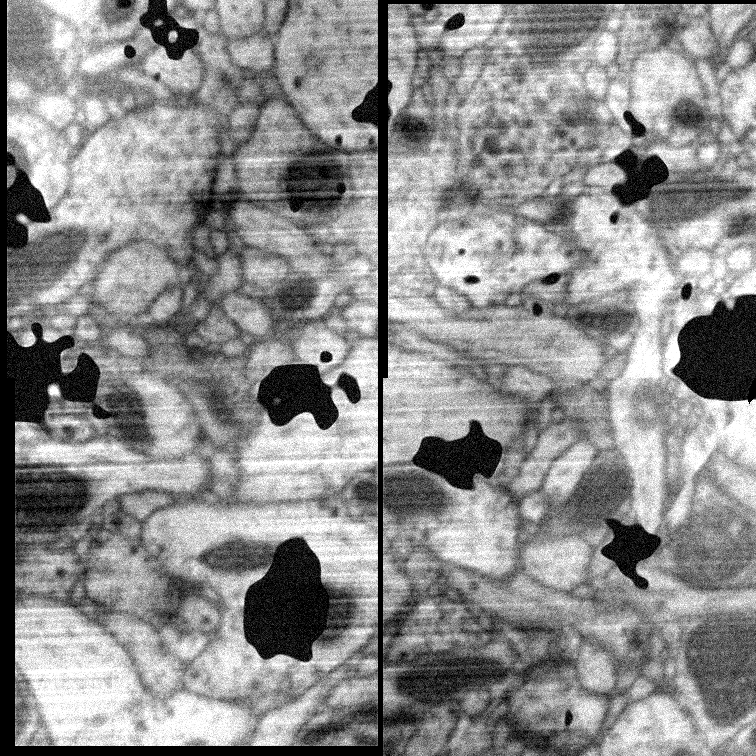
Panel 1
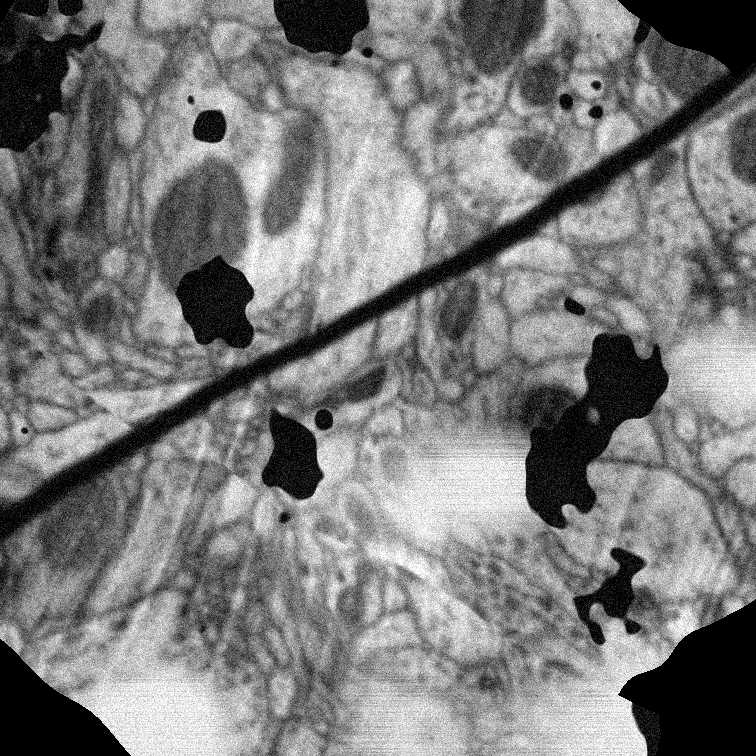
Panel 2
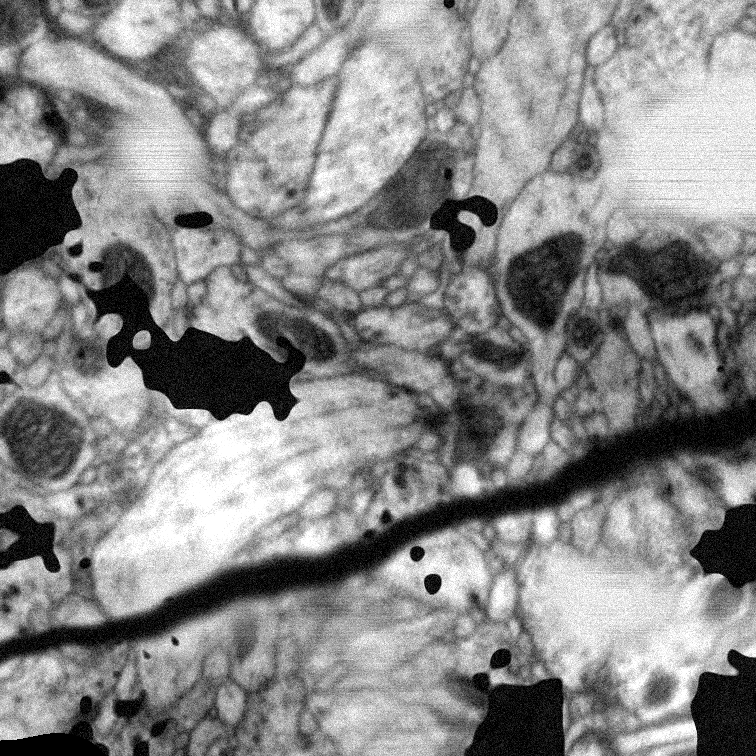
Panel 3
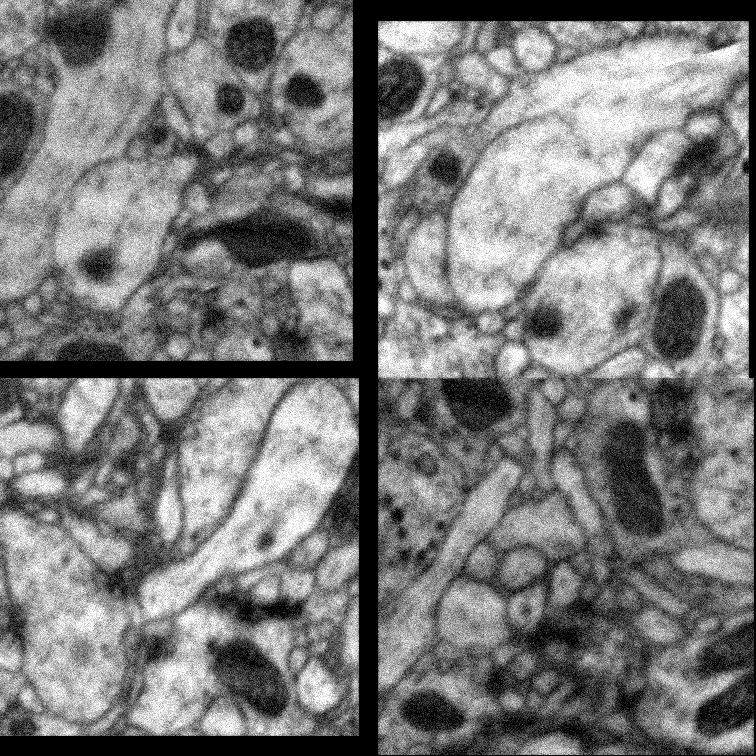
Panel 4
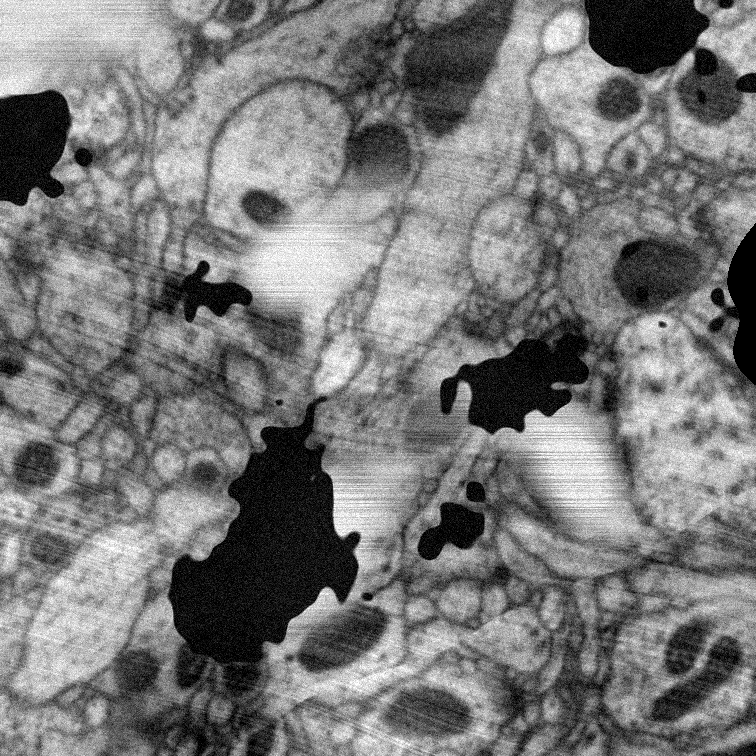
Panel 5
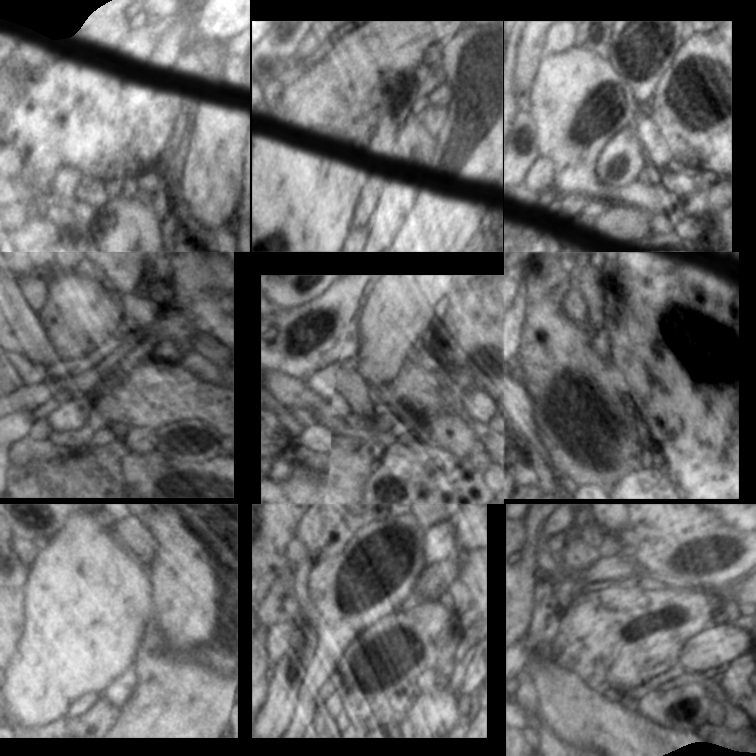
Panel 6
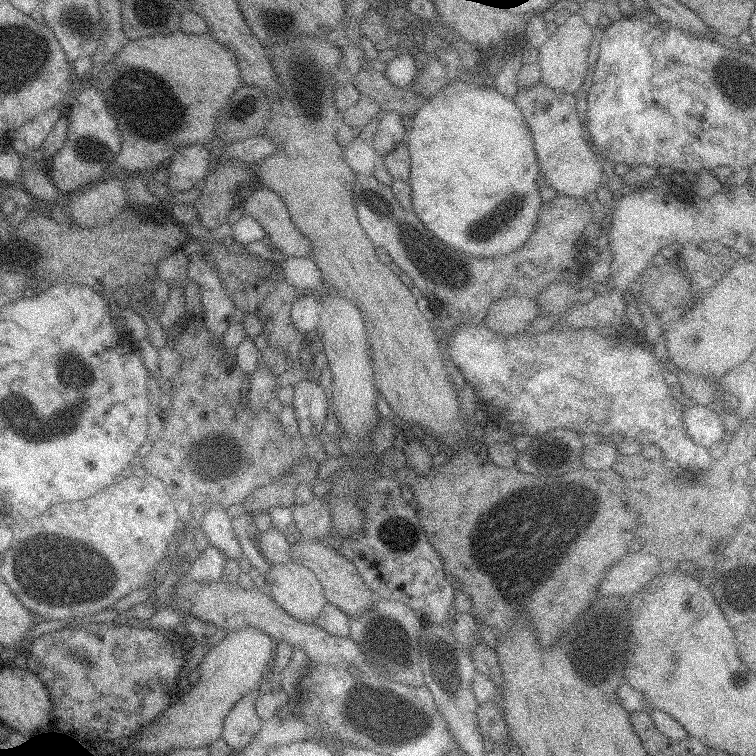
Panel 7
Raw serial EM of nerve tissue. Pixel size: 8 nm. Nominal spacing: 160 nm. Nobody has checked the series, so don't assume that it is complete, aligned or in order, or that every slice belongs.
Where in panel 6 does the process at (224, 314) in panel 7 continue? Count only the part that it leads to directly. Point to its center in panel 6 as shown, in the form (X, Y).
(504, 342)

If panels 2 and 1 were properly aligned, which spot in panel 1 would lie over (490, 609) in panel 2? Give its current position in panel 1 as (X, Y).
(515, 153)

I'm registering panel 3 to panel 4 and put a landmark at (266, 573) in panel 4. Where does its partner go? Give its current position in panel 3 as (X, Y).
(292, 254)

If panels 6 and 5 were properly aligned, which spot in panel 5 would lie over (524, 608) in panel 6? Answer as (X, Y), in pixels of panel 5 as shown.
(546, 654)

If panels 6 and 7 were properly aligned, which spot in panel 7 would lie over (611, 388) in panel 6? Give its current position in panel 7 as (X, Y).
(150, 420)

